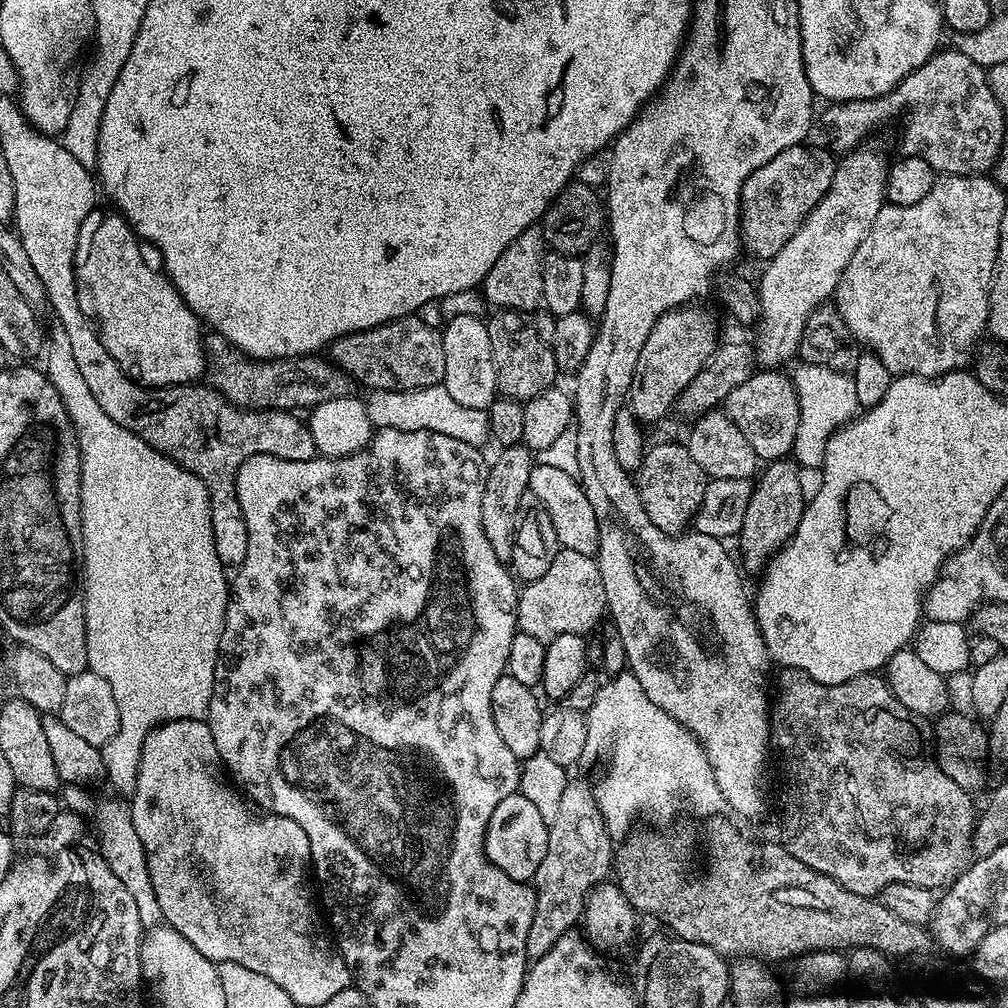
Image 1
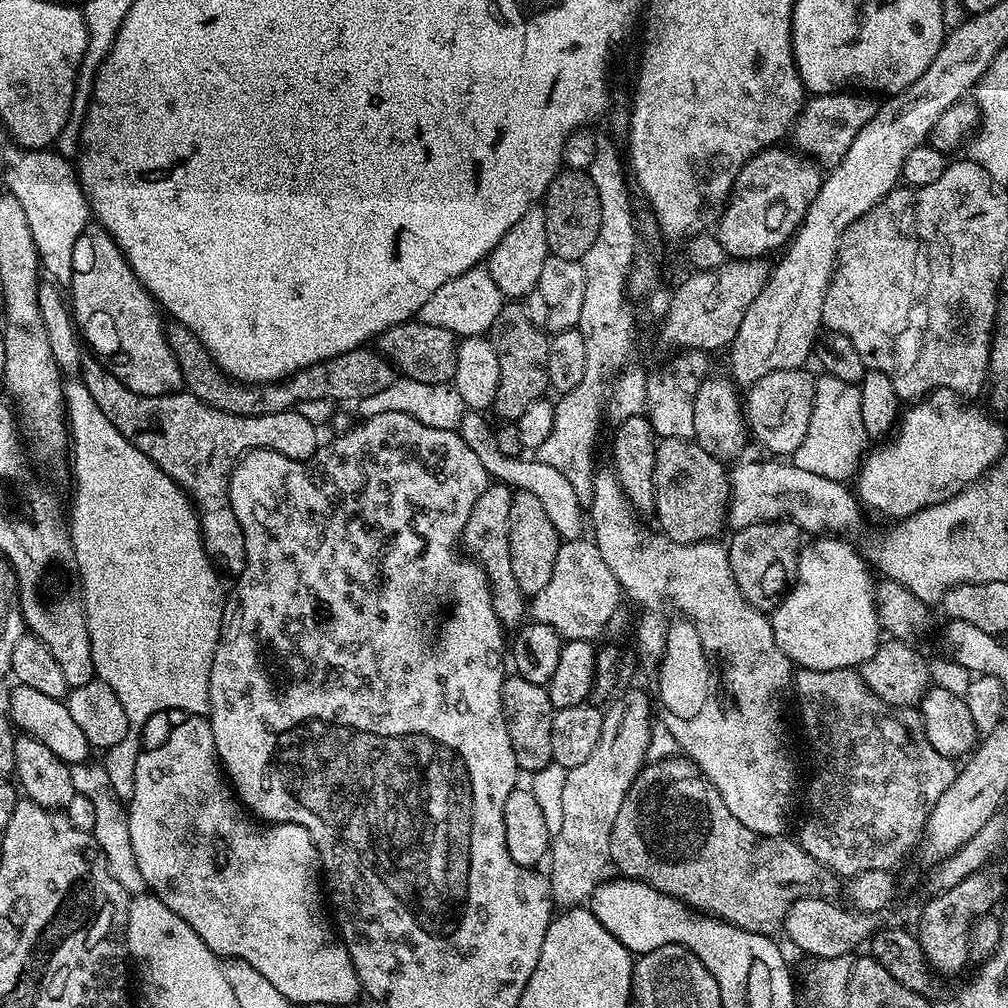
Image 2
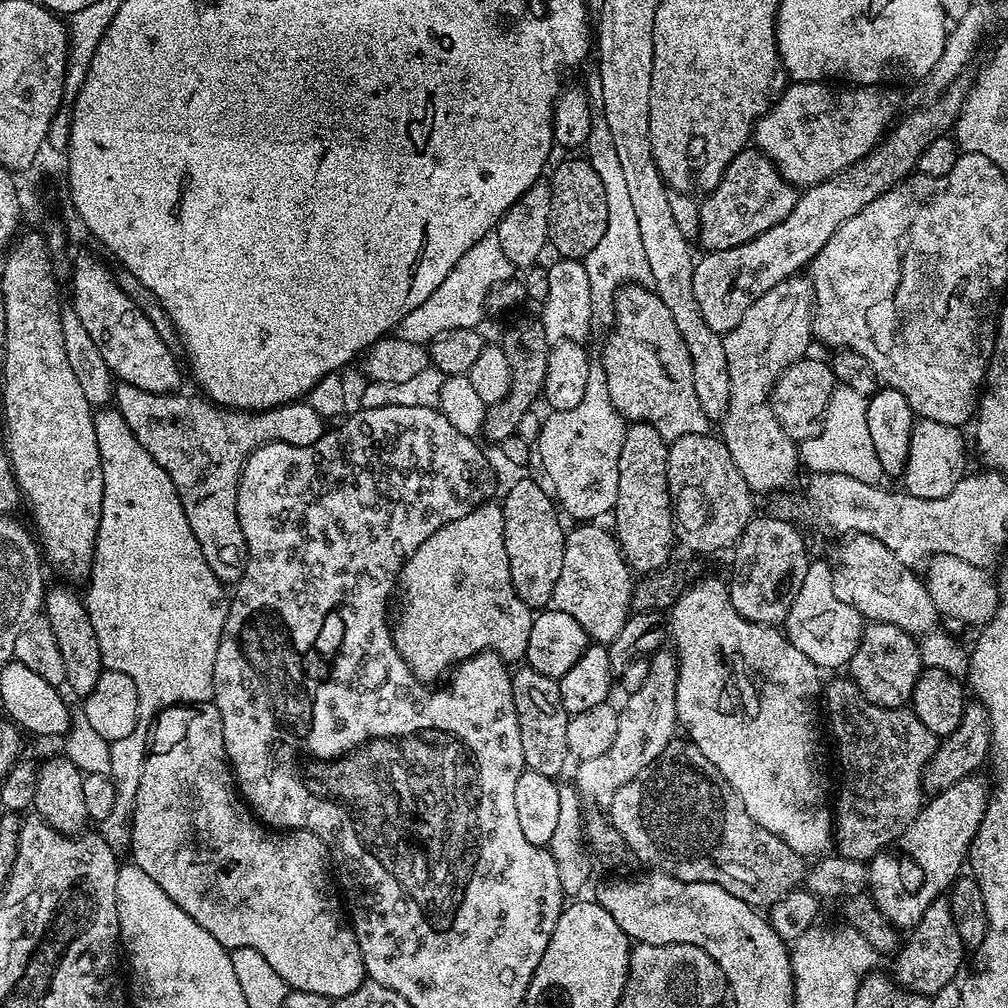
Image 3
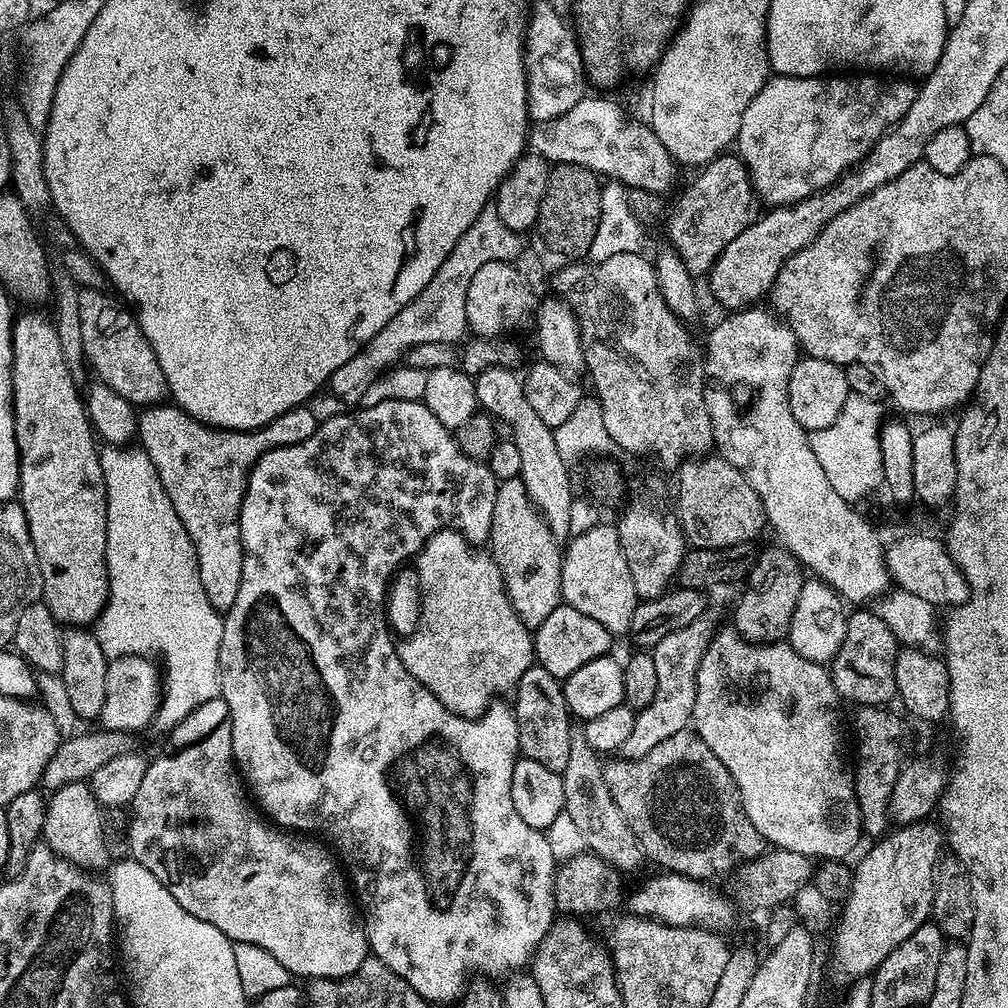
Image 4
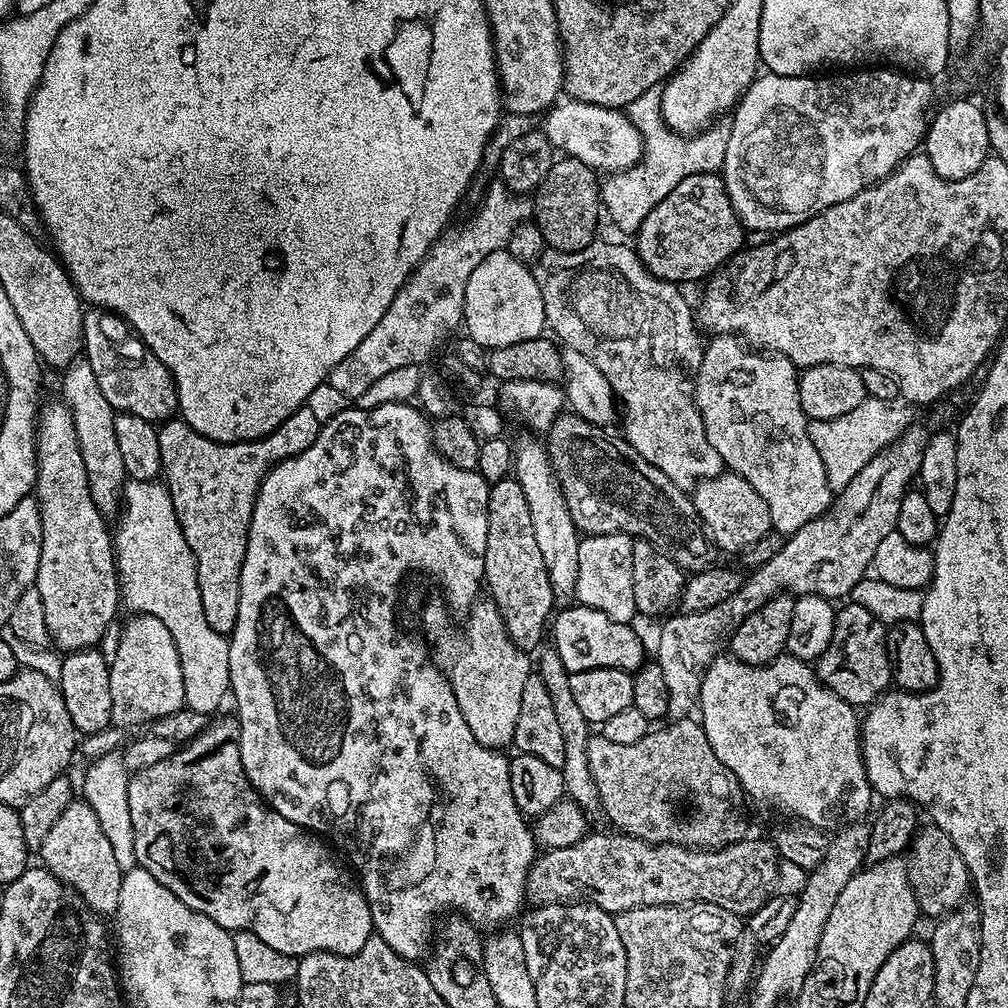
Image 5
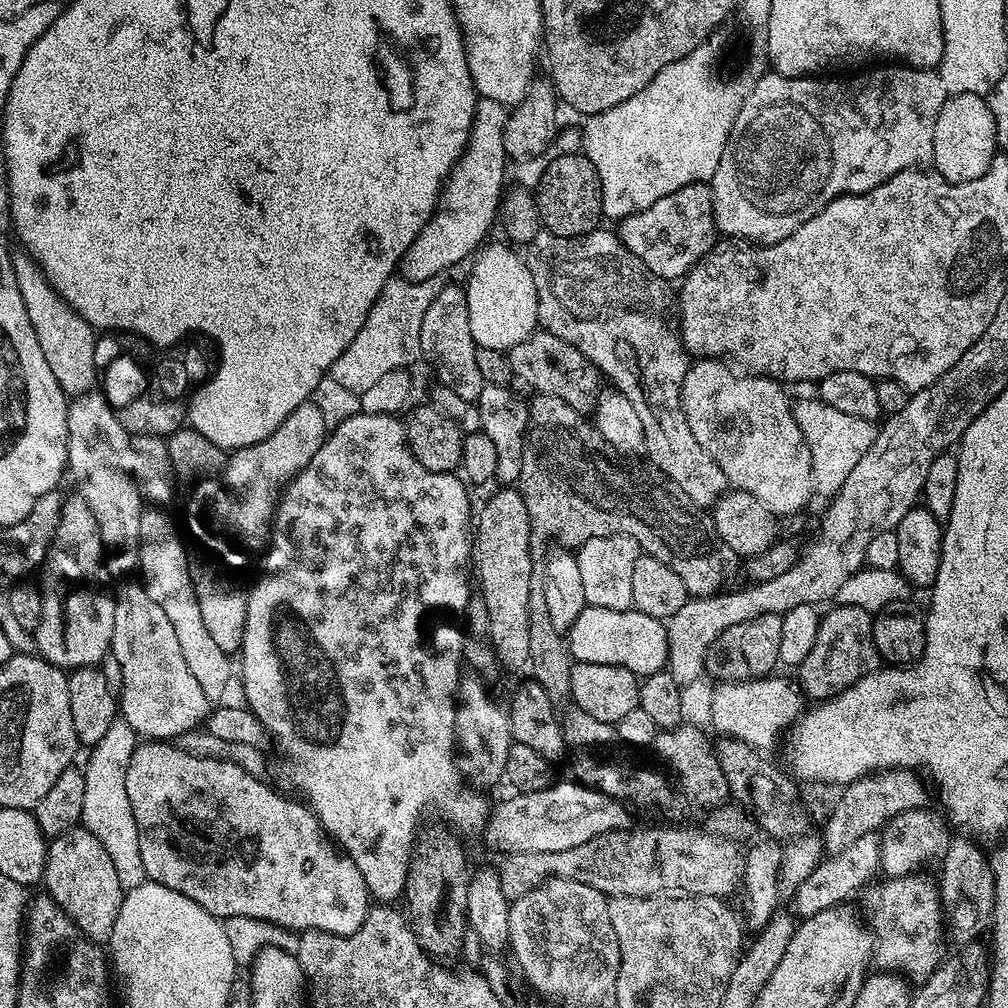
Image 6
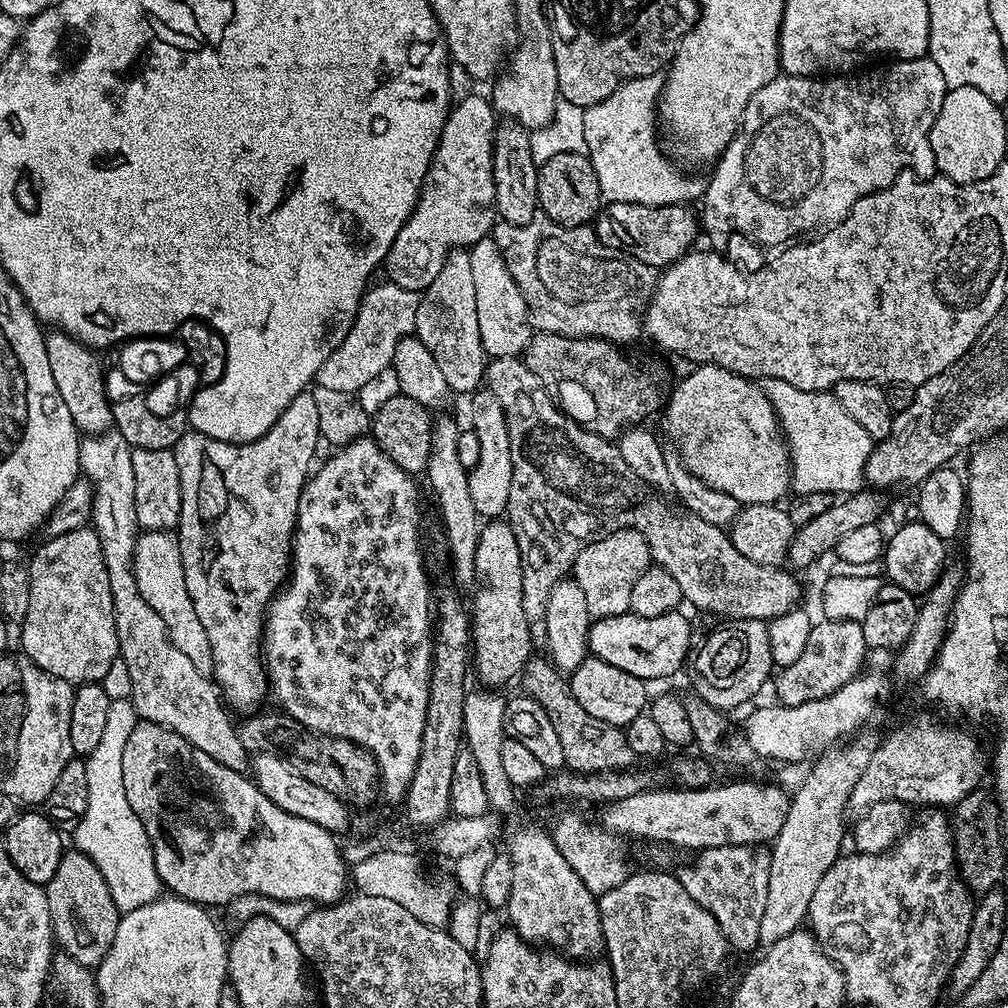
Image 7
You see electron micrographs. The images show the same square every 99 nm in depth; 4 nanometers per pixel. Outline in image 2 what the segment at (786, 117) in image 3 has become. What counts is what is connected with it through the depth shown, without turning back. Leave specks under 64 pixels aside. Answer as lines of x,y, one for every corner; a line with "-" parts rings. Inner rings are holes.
841,90
839,92
826,92
811,97
801,107
796,123
793,124
790,133
791,139
796,139
795,147
801,153
810,154
811,159
817,162
835,162
850,150
850,142
858,138
858,130
874,118
878,104
872,101
868,94
857,94
852,90

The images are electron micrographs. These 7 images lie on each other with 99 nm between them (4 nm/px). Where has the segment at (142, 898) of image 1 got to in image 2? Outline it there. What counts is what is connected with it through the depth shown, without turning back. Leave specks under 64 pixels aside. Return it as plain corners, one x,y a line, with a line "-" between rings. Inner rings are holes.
100,762
74,763
71,765
71,770
76,794
84,795
93,804
94,826
91,834
106,858
106,866
114,882
118,882
118,886
122,886
122,890
129,894
143,893
146,885
142,878
142,870
138,870
138,858
134,858
134,846
130,846
128,809
125,801
120,800
118,794
114,794
114,786
110,786
110,774
106,774
103,763

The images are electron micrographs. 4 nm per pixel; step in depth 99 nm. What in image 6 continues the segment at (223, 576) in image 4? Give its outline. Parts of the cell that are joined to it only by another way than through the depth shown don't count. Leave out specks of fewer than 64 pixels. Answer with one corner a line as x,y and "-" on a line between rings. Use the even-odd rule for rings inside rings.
309,402
298,410
294,410
294,414
290,414
290,418
286,418
286,422
282,422
282,426
278,426
278,430
274,430
274,434
270,434
270,438
266,438
254,446
231,450
219,448
214,446
214,442
202,438
202,434
198,434
191,426
179,428
174,435
167,437
172,469
176,472
179,483
183,487
184,484
188,487
188,493
184,496
182,524
194,524
194,526
196,524
224,524
227,530
224,533
225,538
231,539
236,544
236,552
242,554
247,563
242,564
242,570
236,572
238,574
238,590
232,587
228,588
228,580
218,578
216,570
212,570
208,566
200,568
200,580
192,582
200,608
203,608
207,628
211,629
218,649
224,653
236,654
240,651
240,643
244,637
246,606
248,605
248,598
245,595
246,573
253,563
255,552
259,553
268,543
272,530
272,517
276,514
280,494
284,491
288,481
294,479
312,461
314,454
318,454
318,450
324,439
328,437
329,431
330,429
325,419
322,418
318,406

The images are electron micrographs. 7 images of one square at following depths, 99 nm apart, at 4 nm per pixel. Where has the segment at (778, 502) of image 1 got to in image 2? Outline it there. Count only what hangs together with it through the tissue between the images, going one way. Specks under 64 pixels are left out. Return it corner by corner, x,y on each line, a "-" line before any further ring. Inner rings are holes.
764,520
761,524
746,526
731,534
732,541
727,541
726,547
730,570
734,570
734,582
738,582
738,590
742,590
746,602
750,602
755,608
775,608
784,599
784,594
796,575
802,547
799,526
791,520

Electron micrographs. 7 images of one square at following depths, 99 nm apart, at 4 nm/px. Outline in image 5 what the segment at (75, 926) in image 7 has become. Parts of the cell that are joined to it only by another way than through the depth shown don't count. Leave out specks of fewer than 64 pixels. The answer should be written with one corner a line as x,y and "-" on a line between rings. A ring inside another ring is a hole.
73,798
70,806
66,806
58,822
54,822
50,834
46,834
38,856
44,859
41,860
43,867
53,872
62,883
70,885
97,916
108,918
116,913
125,869
120,868
114,859
110,838
106,838
106,833
102,831
98,814
94,814
83,798

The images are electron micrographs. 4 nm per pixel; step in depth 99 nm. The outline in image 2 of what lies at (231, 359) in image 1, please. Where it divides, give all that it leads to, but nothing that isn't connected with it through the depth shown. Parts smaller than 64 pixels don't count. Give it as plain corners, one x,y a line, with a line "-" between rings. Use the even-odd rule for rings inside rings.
174,322
166,328
168,344
175,351
179,369
183,372
185,389
200,401
221,409
223,412
238,414
244,417
256,417
262,414
286,412
304,401
330,398
335,402
353,400
358,402
370,394
384,390
398,378
392,362
379,351
361,346
346,354
315,363
302,371
296,371
290,377
270,383
250,383
235,380
225,374
213,358
198,335
184,325

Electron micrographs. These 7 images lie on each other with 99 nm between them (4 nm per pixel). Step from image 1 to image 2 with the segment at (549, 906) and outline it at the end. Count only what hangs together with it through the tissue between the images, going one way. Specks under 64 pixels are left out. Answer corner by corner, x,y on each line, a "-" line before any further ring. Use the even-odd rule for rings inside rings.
628,692
617,695
611,701
610,707
604,712
602,734
598,738
598,746
594,746
594,754
582,762
582,766
568,769
566,786
562,790
562,830
554,834
550,844
550,883
552,898
557,905
580,906
589,899
591,893
605,879
604,871
610,868
612,855
610,854
610,834
614,826
614,818
618,818
618,810
636,780
640,769
646,763
648,744
652,741
652,704
644,692

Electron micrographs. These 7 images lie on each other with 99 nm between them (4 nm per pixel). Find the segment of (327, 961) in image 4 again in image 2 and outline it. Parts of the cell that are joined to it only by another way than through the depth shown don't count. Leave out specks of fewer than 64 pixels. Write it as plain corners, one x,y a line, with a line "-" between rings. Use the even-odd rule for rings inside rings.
167,708
165,712
156,712
148,719
140,733
138,762
134,762
134,794
132,799
127,801
126,807
130,826
130,846
134,846
134,858
138,858
138,870
142,870
147,891
166,902
166,906
170,906
170,910
174,910
178,918
185,920
194,930
194,934
198,934
198,938
202,938
202,942
210,946
212,952
221,958
250,962
250,966
254,966
258,974
264,975
292,1006
311,1006
314,1002
330,1002
333,1006
340,1006
350,1003
356,995
361,995
360,979
354,962
326,911
320,851
316,849
314,838
300,824
261,822
241,804
240,797
236,795
220,763
220,756
216,753
212,722
207,715
196,716
193,712
184,712
181,708

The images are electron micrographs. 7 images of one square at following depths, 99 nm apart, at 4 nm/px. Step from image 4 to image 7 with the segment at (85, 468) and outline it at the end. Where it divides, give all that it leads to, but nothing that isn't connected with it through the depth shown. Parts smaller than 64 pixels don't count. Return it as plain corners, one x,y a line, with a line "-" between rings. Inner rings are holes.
87,526
78,530
70,530
61,536
54,536
43,541
45,544
37,550
32,556
32,561
27,561
26,567
30,574
30,610
26,610
26,618
24,623
19,625
20,644
24,647
23,655
31,660
33,664
37,664
42,670
46,670
46,674
57,676
66,681
66,683
79,686
82,684
95,684
103,681
104,675
112,668
112,663
117,663
120,655
120,643
118,642
118,634
116,633
116,611
114,610
114,598
110,594
110,578
106,574
106,562
102,558
102,546
100,539
96,533
96,529

